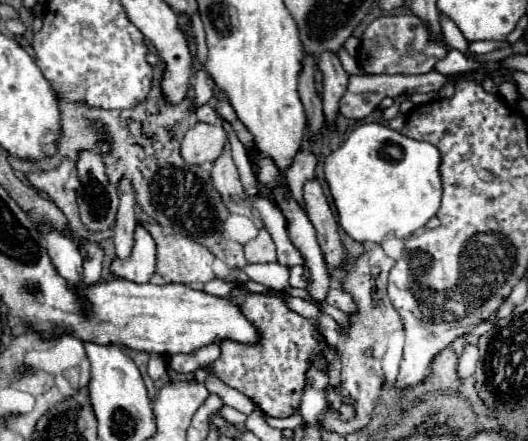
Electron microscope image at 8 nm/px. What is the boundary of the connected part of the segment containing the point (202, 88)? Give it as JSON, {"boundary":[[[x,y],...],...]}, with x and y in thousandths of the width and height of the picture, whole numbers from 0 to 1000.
{"boundary":[[[384,154],[373,163],[373,186],[369,186],[366,204],[369,204],[369,245],[396,231],[400,218],[403,218],[403,204],[407,204],[403,181],[392,172],[392,163]]]}

